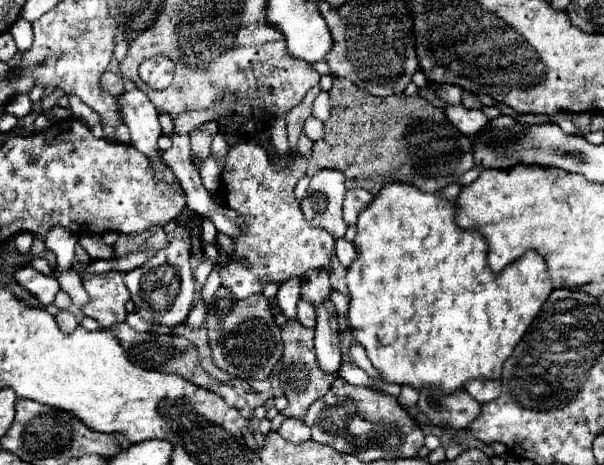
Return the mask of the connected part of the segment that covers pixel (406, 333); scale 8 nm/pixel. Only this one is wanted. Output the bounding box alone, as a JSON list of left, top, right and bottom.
[347,182,553,394]

